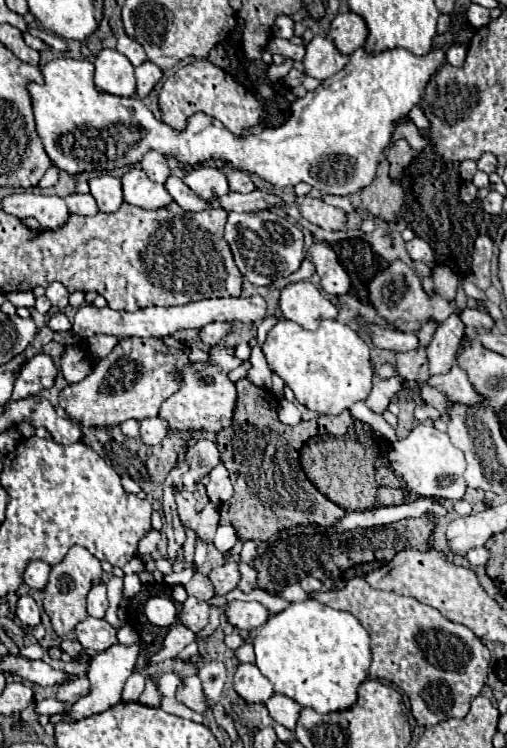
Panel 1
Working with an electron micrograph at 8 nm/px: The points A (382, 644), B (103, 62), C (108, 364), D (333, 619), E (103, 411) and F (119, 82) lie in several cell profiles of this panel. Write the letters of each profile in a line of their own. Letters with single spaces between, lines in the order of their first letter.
A
B F
C E
D

